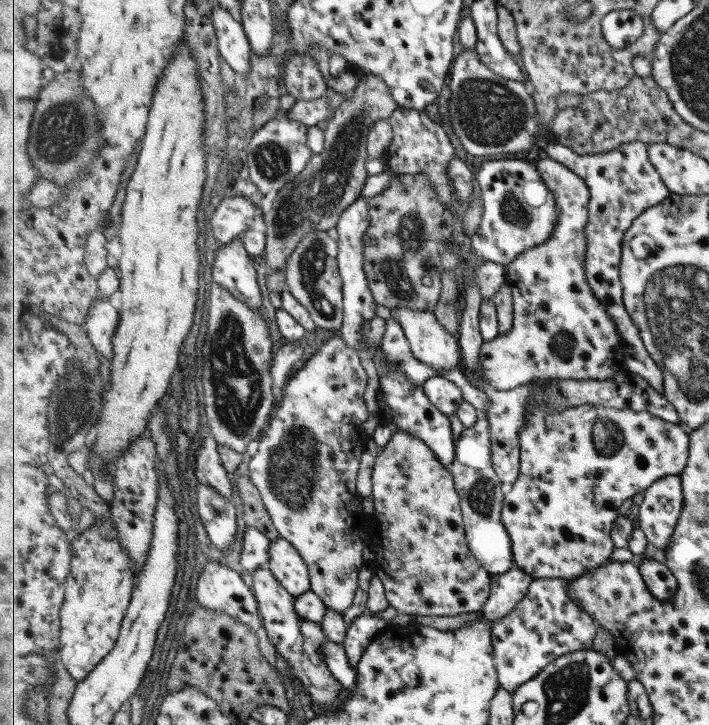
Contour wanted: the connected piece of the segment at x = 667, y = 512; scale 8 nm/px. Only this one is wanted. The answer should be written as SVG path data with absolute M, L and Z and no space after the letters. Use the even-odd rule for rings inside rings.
M667 476L646 490L635 512L648 540L663 552L673 539L684 502L683 478Z

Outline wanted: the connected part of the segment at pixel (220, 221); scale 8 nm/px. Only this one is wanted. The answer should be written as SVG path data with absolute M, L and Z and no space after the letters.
M241 196L222 200L211 214L210 226L215 238L224 244L245 234L260 219L263 220L260 208Z

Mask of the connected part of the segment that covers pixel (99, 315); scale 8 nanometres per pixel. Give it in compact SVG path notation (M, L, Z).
M107 298L96 300L92 304L86 328L88 337L97 351L109 360L113 360L113 335L118 329L120 318L120 310Z

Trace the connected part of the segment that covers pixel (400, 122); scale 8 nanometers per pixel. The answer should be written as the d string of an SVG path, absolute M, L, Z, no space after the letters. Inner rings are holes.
M399 107L390 116L390 123L394 130L391 147L385 152L389 170L395 174L419 174L424 172L434 184L438 199L448 208L453 204L453 188L449 184L448 164L455 158L455 148L443 130L443 126L434 121L425 111L414 108Z

